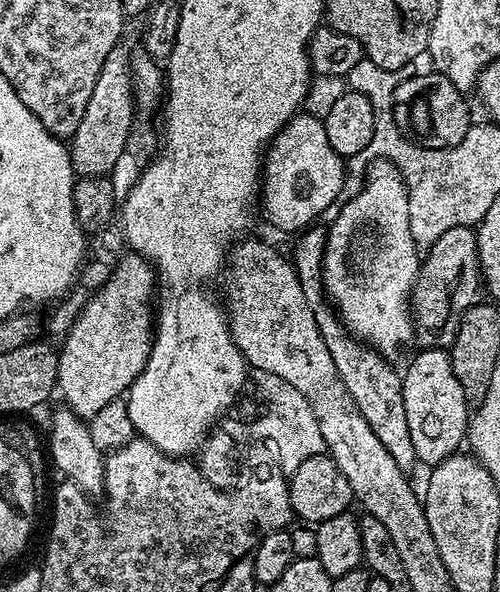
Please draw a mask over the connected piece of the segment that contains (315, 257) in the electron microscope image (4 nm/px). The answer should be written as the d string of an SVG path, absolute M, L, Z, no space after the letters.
M319 226L304 231L295 244L293 263L295 273L301 282L301 290L305 290L305 302L309 302L309 310L313 310L317 330L321 330L321 338L333 358L333 366L337 366L337 374L341 382L345 382L345 390L359 407L359 413L369 422L369 426L381 438L381 446L389 450L389 454L405 470L416 467L413 438L409 438L409 421L405 418L405 398L403 397L403 378L390 359L384 358L374 348L360 342L339 319L334 307L329 303L323 286L323 250L327 242L327 233Z

